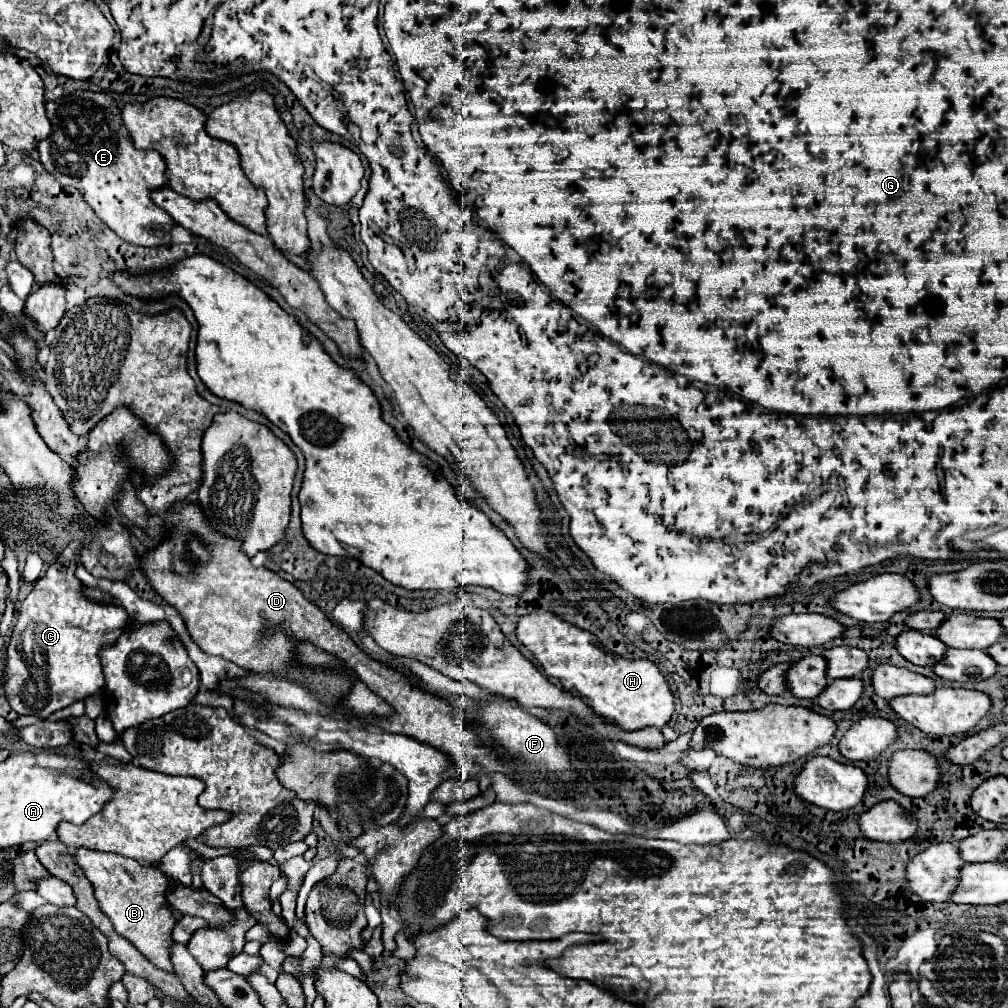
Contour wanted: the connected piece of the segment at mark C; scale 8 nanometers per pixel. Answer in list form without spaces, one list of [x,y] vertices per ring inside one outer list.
[[[79,541],[67,545],[59,555],[57,563],[53,563],[47,569],[47,573],[35,583],[33,591],[21,601],[17,609],[17,623],[9,633],[9,643],[5,649],[5,677],[3,677],[5,697],[17,715],[35,715],[39,719],[47,719],[55,711],[61,711],[75,701],[83,701],[103,691],[105,677],[103,677],[103,665],[99,661],[99,645],[115,641],[115,637],[123,633],[129,615],[121,605],[103,605],[83,597],[81,593],[83,585],[75,577],[79,549],[81,549]]]

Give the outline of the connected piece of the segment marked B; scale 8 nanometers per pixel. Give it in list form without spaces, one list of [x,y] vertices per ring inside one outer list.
[[[77,849],[75,859],[95,889],[95,897],[103,913],[111,919],[115,931],[127,937],[157,969],[173,971],[171,965],[171,929],[175,917],[167,903],[167,877],[135,859],[115,853],[95,853],[91,849]]]

